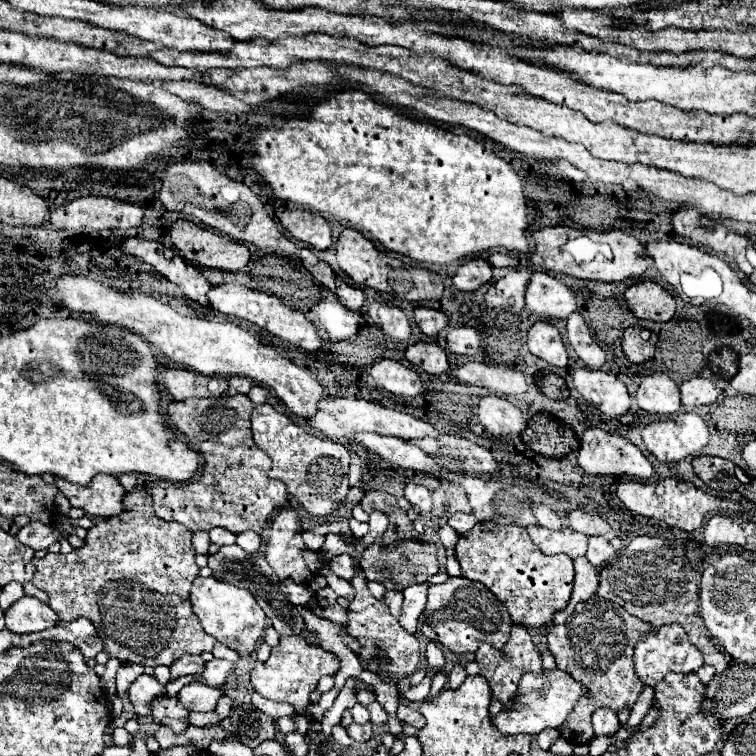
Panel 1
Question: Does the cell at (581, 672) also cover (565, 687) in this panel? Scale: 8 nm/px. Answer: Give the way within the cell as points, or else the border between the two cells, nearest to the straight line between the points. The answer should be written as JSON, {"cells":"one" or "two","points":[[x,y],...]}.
{"cells":"two","points":[[557,667],[564,672],[568,672],[577,683],[580,683],[585,688],[585,694],[580,696],[577,704],[568,714],[567,720],[558,729]]}

